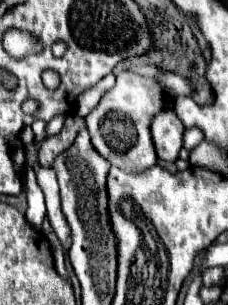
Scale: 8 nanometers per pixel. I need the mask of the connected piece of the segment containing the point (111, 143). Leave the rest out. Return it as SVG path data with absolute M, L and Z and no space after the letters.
M124 70L116 76L114 88L110 88L98 106L86 116L86 126L94 148L112 164L124 172L138 174L158 162L154 142L150 140L150 120L158 112L168 110L168 98L156 78L146 78L136 72Z

